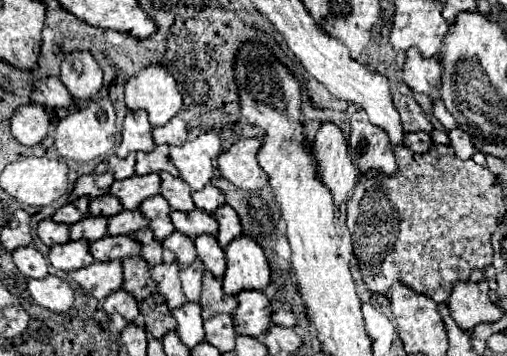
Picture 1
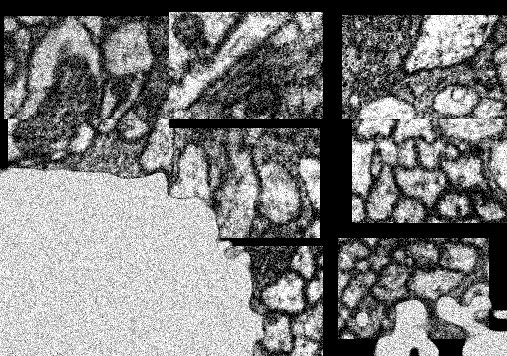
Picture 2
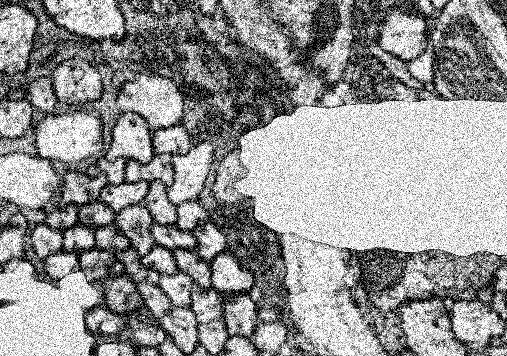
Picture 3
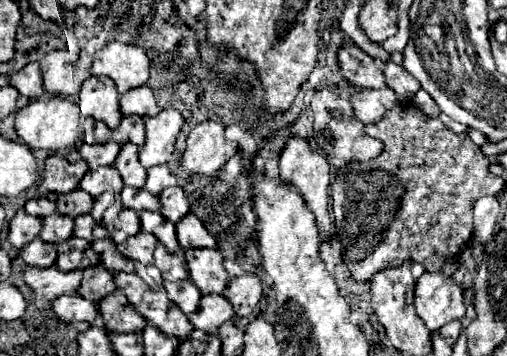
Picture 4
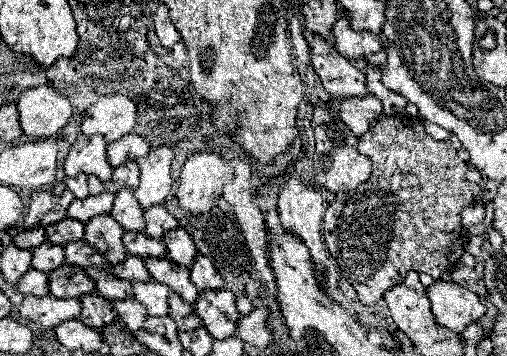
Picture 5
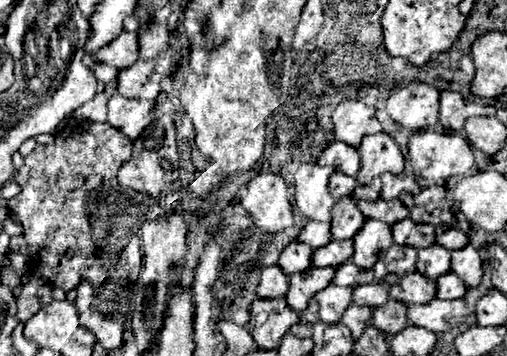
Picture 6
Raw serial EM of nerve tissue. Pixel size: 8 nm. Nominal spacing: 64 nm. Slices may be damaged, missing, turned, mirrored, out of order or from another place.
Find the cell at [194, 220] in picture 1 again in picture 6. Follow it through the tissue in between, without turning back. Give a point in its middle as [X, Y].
[335, 253]

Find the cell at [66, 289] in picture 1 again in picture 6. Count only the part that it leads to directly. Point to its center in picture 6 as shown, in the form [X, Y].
[477, 340]

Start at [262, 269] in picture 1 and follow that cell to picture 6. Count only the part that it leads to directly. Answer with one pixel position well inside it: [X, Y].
[273, 283]

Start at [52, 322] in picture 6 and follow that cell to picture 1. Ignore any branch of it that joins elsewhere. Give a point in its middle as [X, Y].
[470, 302]

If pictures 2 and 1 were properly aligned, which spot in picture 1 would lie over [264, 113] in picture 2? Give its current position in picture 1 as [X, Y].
[258, 95]

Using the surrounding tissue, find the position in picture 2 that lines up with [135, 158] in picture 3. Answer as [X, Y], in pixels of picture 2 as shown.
[412, 140]

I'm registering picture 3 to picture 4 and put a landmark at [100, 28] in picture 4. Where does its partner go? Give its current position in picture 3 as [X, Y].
[122, 62]

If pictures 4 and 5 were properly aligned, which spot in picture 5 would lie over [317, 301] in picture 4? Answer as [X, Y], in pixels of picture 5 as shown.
[336, 324]

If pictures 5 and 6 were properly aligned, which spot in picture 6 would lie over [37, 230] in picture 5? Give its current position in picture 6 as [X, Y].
[438, 228]

